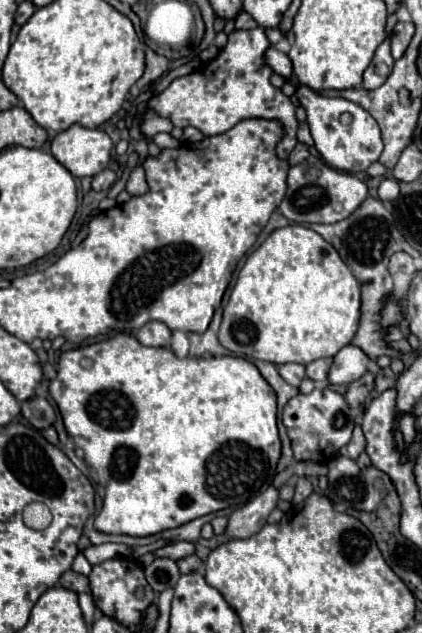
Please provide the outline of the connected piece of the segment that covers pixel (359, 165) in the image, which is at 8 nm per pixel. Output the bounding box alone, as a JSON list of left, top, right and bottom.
[296,84,382,174]

